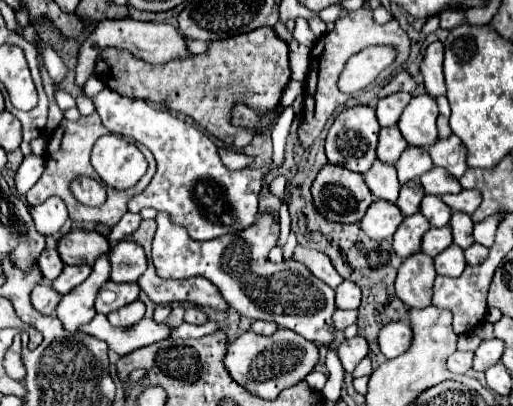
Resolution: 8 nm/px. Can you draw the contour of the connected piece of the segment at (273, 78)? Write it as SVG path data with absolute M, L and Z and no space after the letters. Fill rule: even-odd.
M259 27L255 33L209 43L209 53L205 55L189 55L189 59L177 59L159 67L143 63L128 51L108 47L95 61L95 77L121 97L151 101L169 111L191 115L197 125L221 139L227 147L245 147L251 143L253 131L231 127L231 107L237 101L245 101L249 107L261 111L275 109L289 83L287 53L287 43L281 41L271 27ZM253 41L257 47L251 47ZM251 49L255 49L257 55L251 53Z

